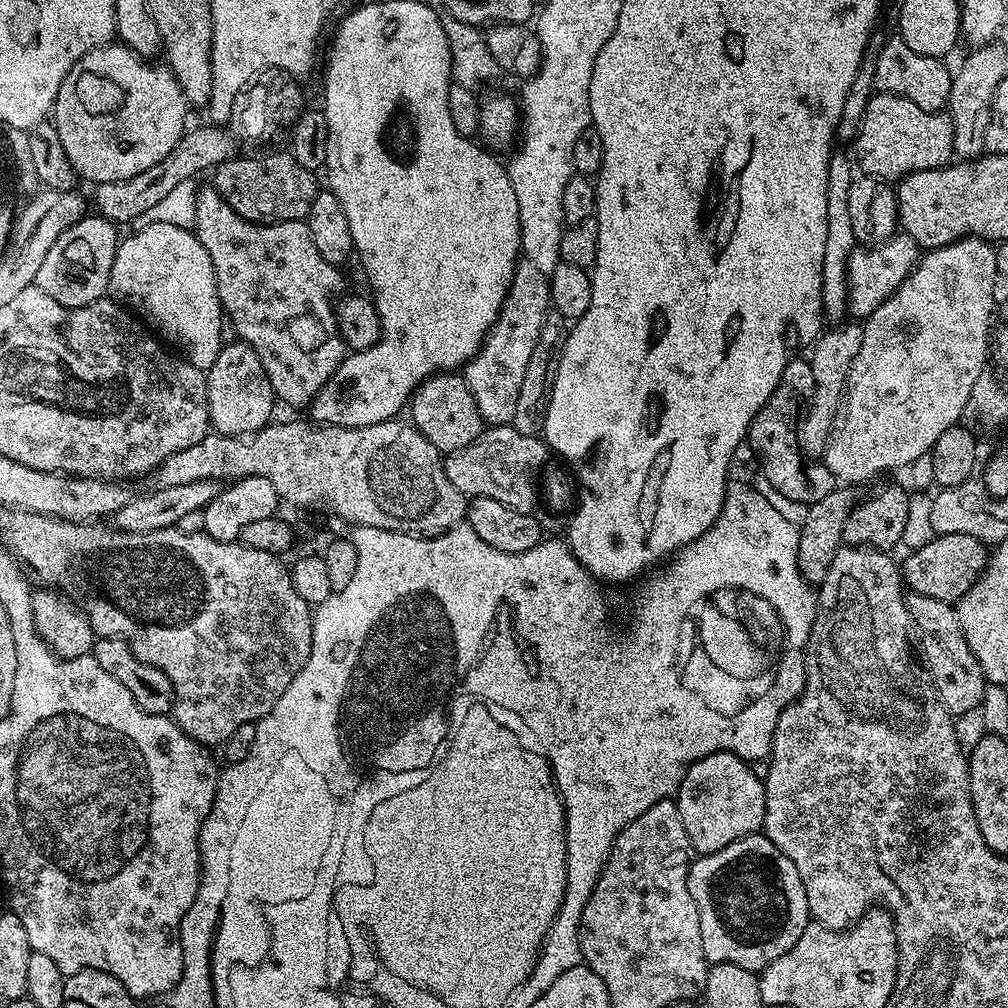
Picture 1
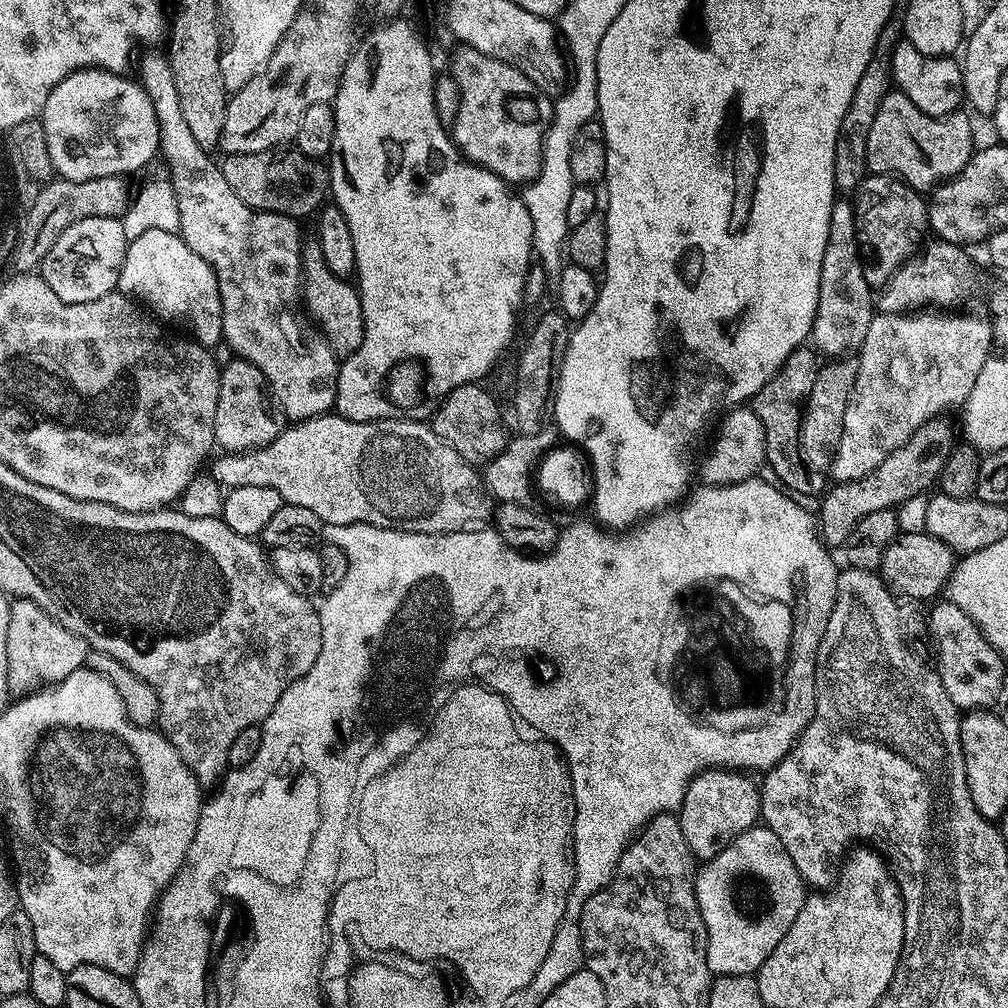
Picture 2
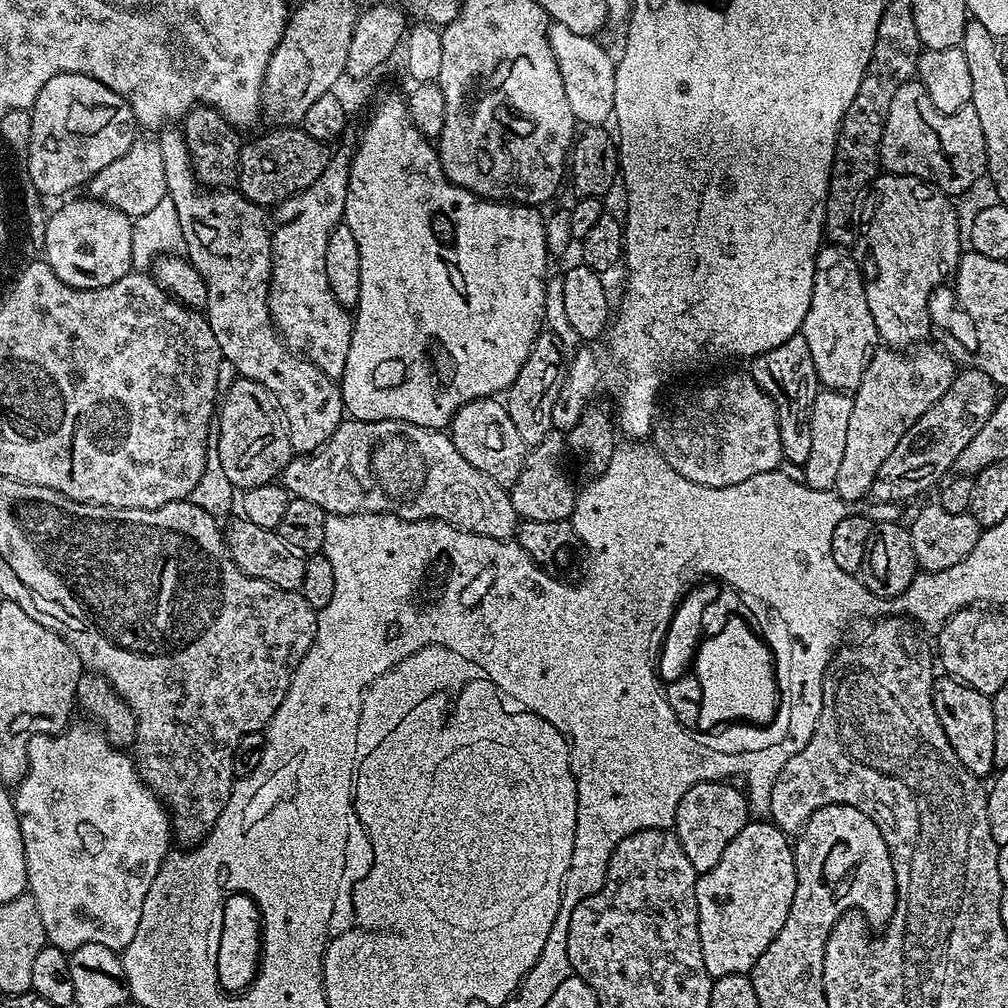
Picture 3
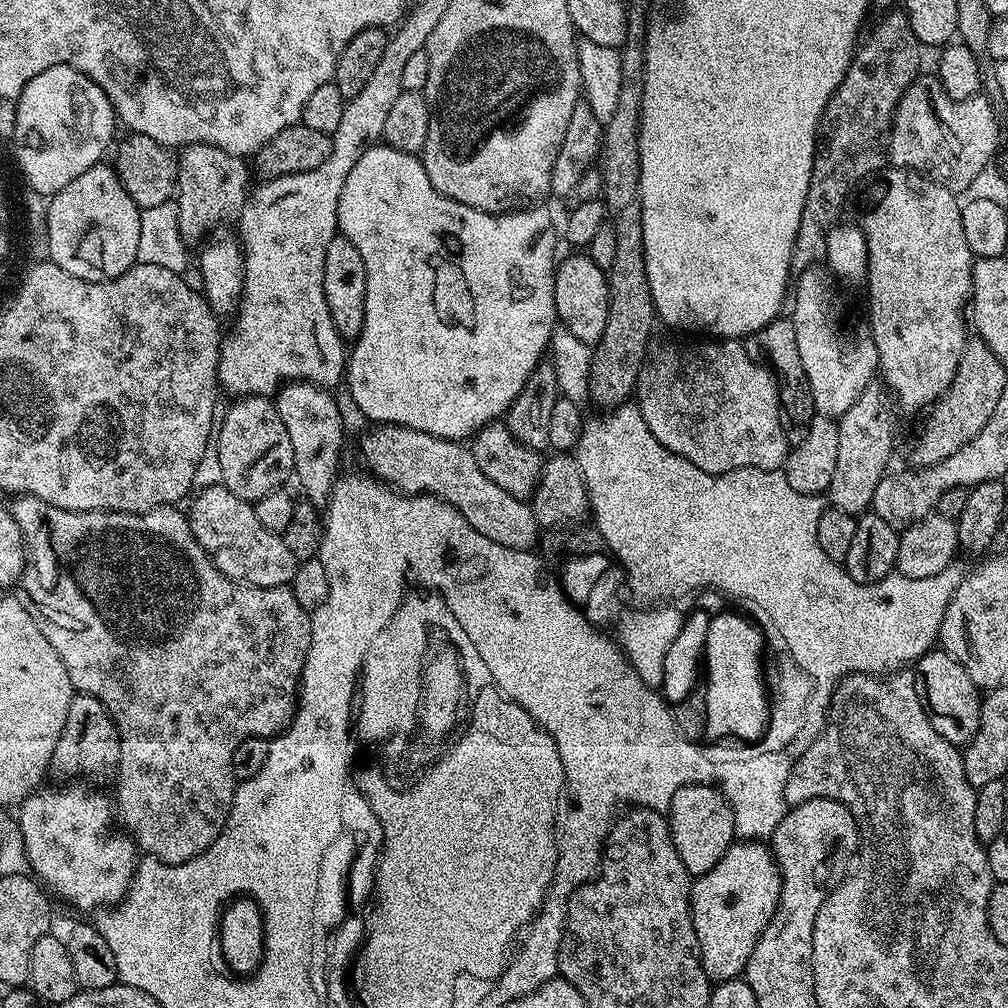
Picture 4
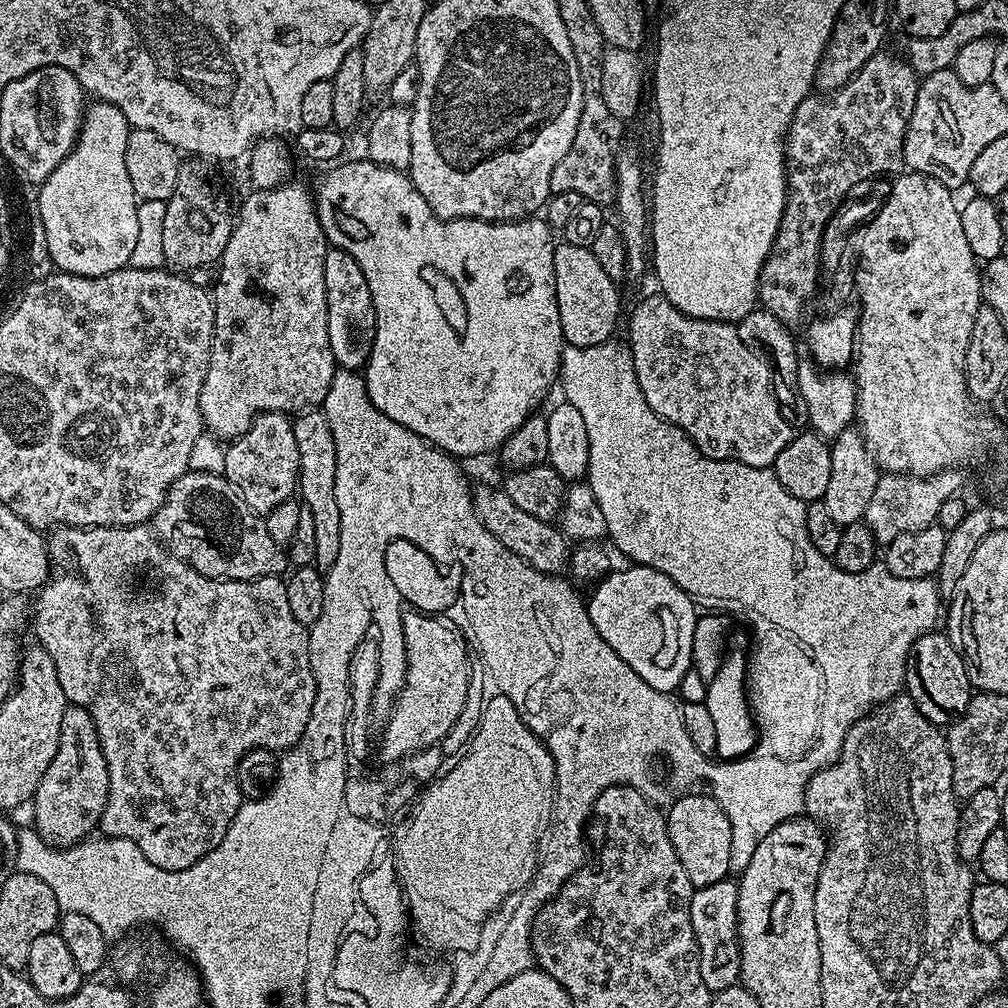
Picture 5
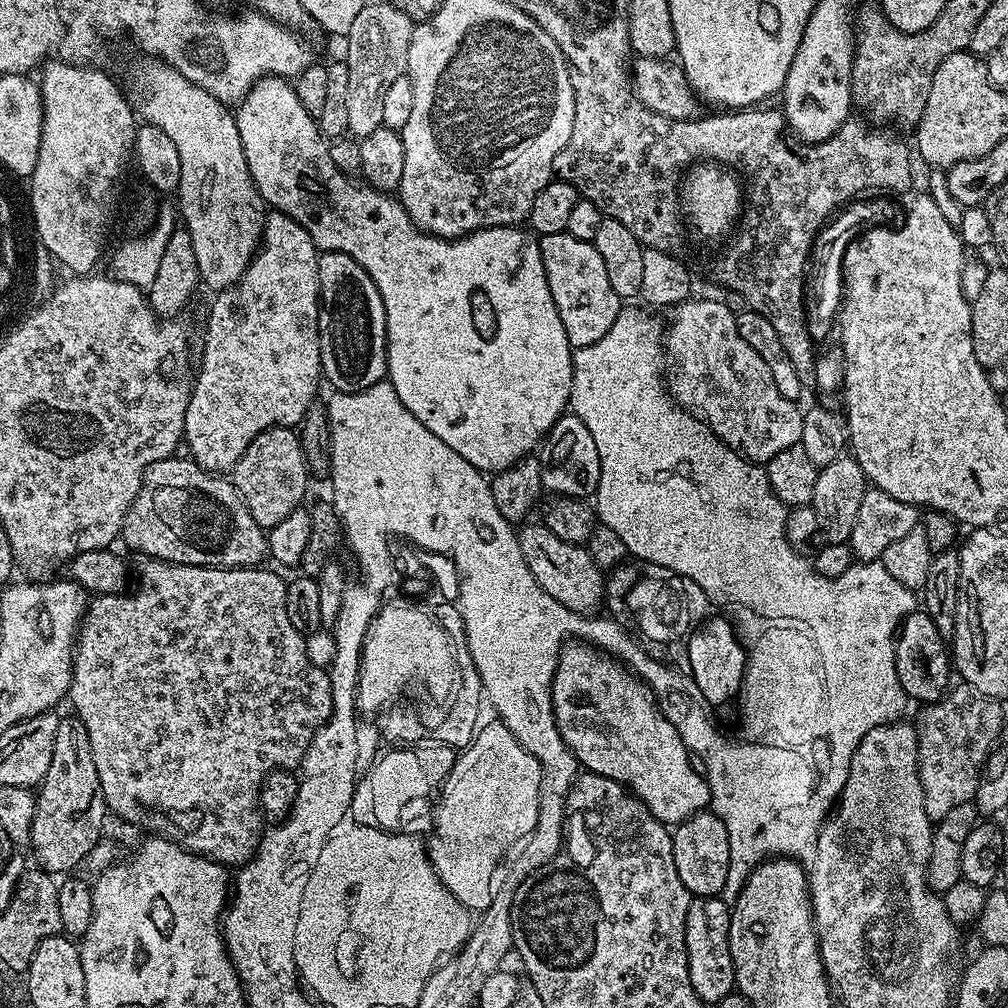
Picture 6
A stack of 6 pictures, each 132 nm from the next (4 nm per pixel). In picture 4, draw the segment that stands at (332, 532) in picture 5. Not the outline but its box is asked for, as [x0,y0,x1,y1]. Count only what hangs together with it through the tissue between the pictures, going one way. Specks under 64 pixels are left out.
[274,382,346,506]

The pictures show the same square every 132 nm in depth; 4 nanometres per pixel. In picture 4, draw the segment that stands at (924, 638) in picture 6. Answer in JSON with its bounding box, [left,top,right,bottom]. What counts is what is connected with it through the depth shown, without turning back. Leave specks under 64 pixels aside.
[915,650,981,746]

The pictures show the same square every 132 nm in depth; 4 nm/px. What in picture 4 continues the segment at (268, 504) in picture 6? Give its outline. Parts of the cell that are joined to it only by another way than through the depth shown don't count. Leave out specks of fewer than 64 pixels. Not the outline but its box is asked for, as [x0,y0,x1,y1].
[214,396,294,502]

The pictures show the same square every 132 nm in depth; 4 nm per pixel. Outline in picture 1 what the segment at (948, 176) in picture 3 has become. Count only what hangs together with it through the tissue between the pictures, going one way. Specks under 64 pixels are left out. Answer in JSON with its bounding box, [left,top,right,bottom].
[854,92,953,182]

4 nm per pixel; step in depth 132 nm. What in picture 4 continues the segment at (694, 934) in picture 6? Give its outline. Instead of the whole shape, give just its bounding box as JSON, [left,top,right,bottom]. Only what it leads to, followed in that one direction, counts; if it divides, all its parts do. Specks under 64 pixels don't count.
[692,842,780,981]

